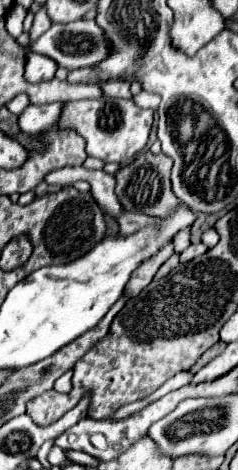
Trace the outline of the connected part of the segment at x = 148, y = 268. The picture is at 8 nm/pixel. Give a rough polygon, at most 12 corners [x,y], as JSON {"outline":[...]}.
{"outline":[[167,244],[153,260],[147,260],[131,276],[125,296],[137,296],[173,254]]}

